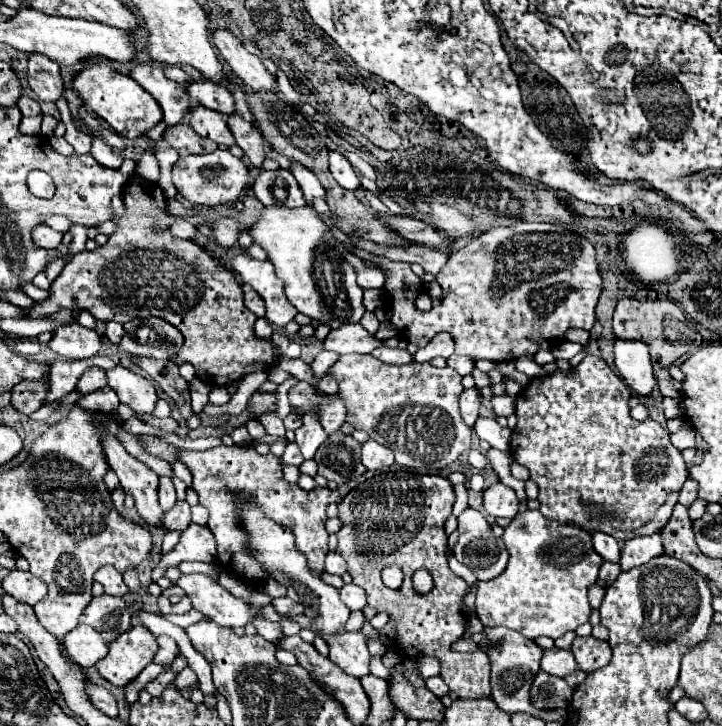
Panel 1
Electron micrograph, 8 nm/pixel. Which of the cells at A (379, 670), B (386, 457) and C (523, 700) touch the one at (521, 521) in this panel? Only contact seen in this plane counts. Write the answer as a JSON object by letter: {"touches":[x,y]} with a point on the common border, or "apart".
{"A":"apart","B":"apart","C":{"touches":[511,629]}}

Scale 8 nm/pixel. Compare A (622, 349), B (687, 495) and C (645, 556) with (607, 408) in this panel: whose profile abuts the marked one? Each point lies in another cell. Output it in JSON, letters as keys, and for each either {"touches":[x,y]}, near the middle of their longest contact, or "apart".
{"A":{"touches":[625,382]},"B":{"touches":[681,490]},"C":{"touches":[640,536]}}

